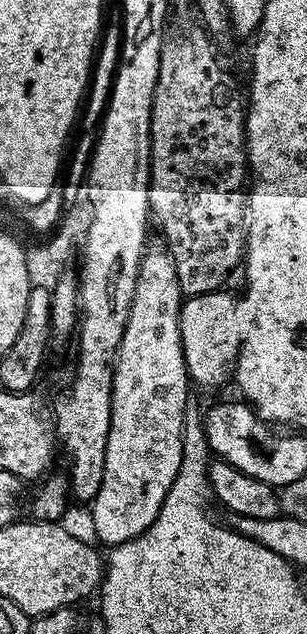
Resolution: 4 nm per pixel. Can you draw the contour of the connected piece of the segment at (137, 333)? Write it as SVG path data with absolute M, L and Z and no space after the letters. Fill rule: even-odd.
M164 248L146 249L139 264L139 276L135 280L135 296L131 296L131 312L127 316L127 328L123 328L123 340L119 344L117 361L113 363L113 387L111 388L111 428L107 432L107 460L103 460L103 484L95 492L93 530L98 543L106 542L112 548L130 542L139 536L159 516L163 500L181 467L183 456L183 424L185 409L191 401L189 369L181 347L181 304L183 295L175 272L173 257Z

